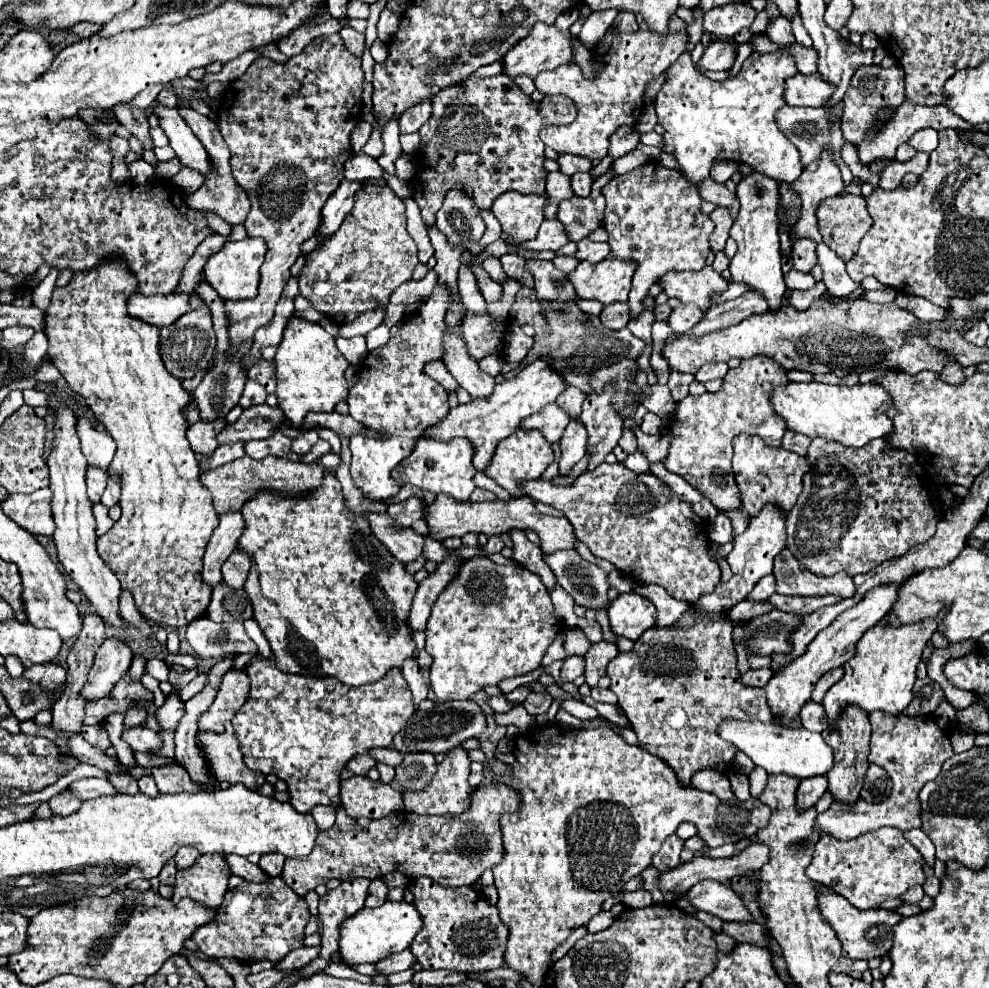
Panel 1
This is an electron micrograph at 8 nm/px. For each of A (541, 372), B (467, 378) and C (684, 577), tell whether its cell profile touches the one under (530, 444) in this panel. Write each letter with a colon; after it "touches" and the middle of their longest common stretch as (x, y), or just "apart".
A: touches (496, 447)
B: apart
C: touches (523, 482)

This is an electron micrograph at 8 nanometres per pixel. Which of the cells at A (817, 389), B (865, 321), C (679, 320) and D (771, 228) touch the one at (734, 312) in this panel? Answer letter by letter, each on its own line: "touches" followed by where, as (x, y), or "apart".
A: apart
B: touches (729, 326)
C: touches (698, 322)
D: touches (763, 296)

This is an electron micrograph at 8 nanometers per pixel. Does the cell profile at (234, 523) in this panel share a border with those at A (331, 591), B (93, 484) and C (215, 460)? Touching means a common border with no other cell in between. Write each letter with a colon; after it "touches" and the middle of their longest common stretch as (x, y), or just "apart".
A: touches (244, 527)
B: apart
C: apart

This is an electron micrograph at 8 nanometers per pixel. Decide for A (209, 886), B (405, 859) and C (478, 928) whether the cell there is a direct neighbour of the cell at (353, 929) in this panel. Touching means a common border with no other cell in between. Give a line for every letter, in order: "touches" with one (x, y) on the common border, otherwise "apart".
A: apart
B: apart
C: touches (422, 923)

